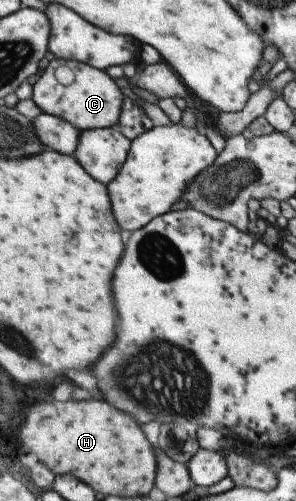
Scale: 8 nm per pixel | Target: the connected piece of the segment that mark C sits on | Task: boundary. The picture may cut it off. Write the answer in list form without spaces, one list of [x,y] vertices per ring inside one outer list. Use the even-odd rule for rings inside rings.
[[[52,59],[43,63],[36,82],[32,85],[31,100],[41,113],[56,116],[78,131],[104,129],[115,126],[123,95],[105,71],[74,60]],[[59,70],[71,74],[71,84],[59,82]]]

